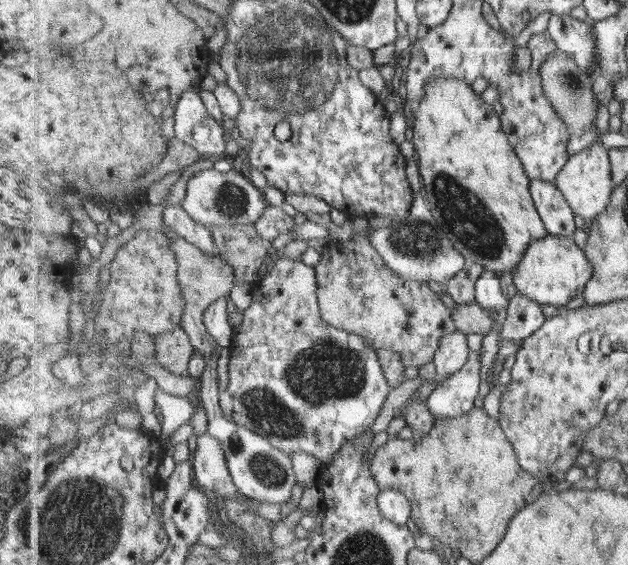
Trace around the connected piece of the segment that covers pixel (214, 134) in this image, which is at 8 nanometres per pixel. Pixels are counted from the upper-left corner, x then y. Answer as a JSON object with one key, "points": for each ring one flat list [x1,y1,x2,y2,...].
{"points":[[198,87,185,91,174,109,174,119,175,137,194,148,202,158,224,156,228,133,207,110]]}

